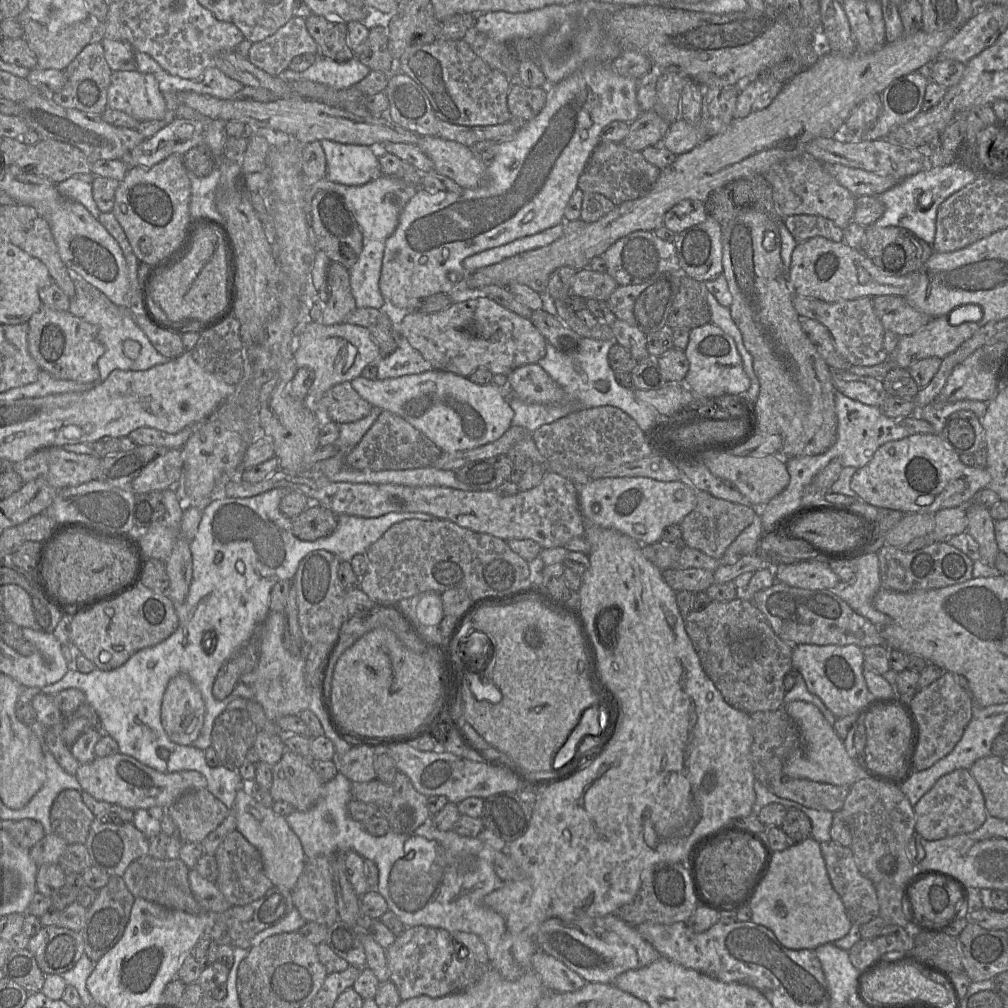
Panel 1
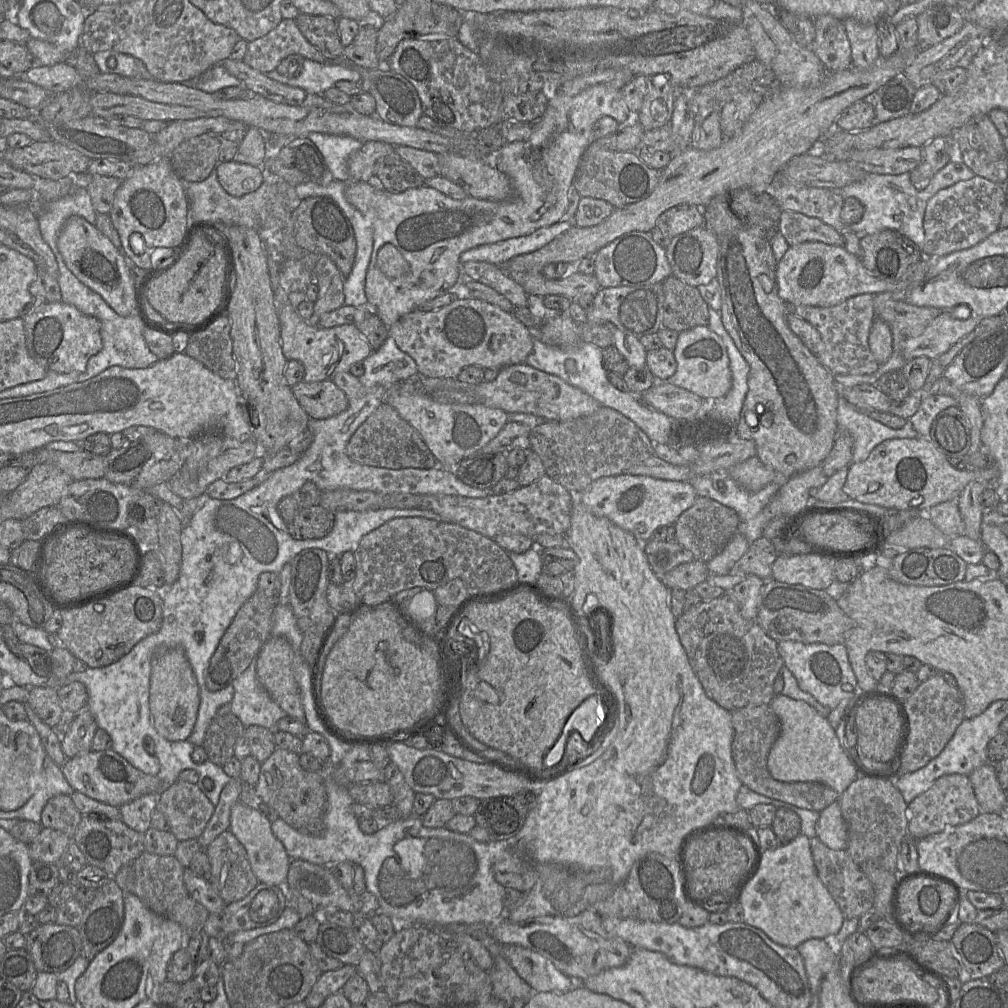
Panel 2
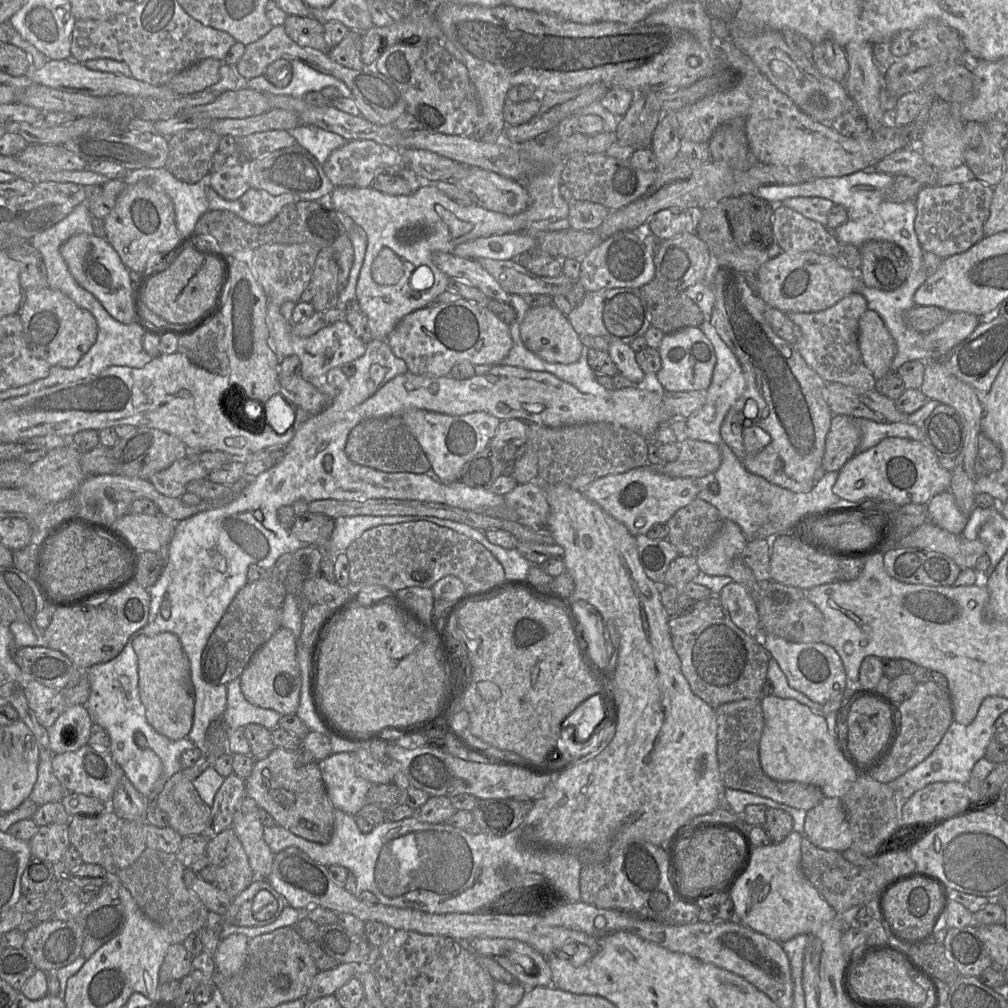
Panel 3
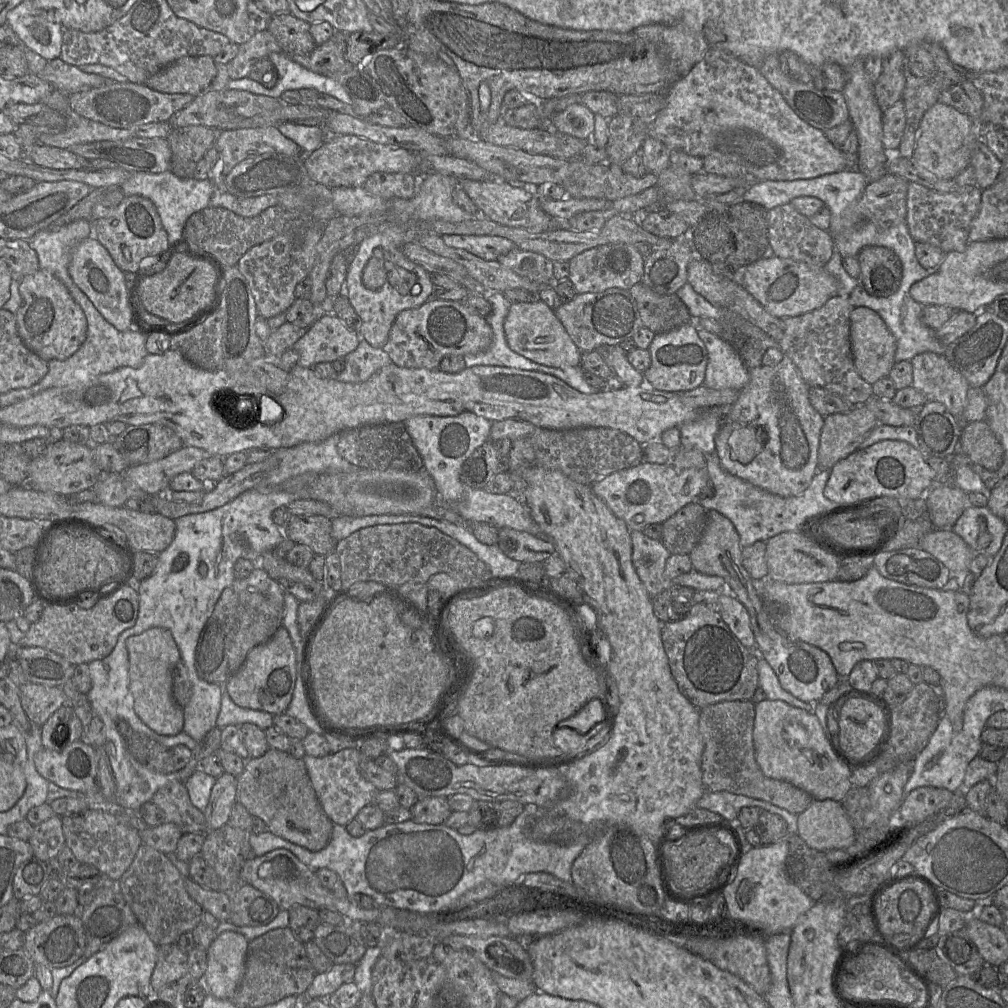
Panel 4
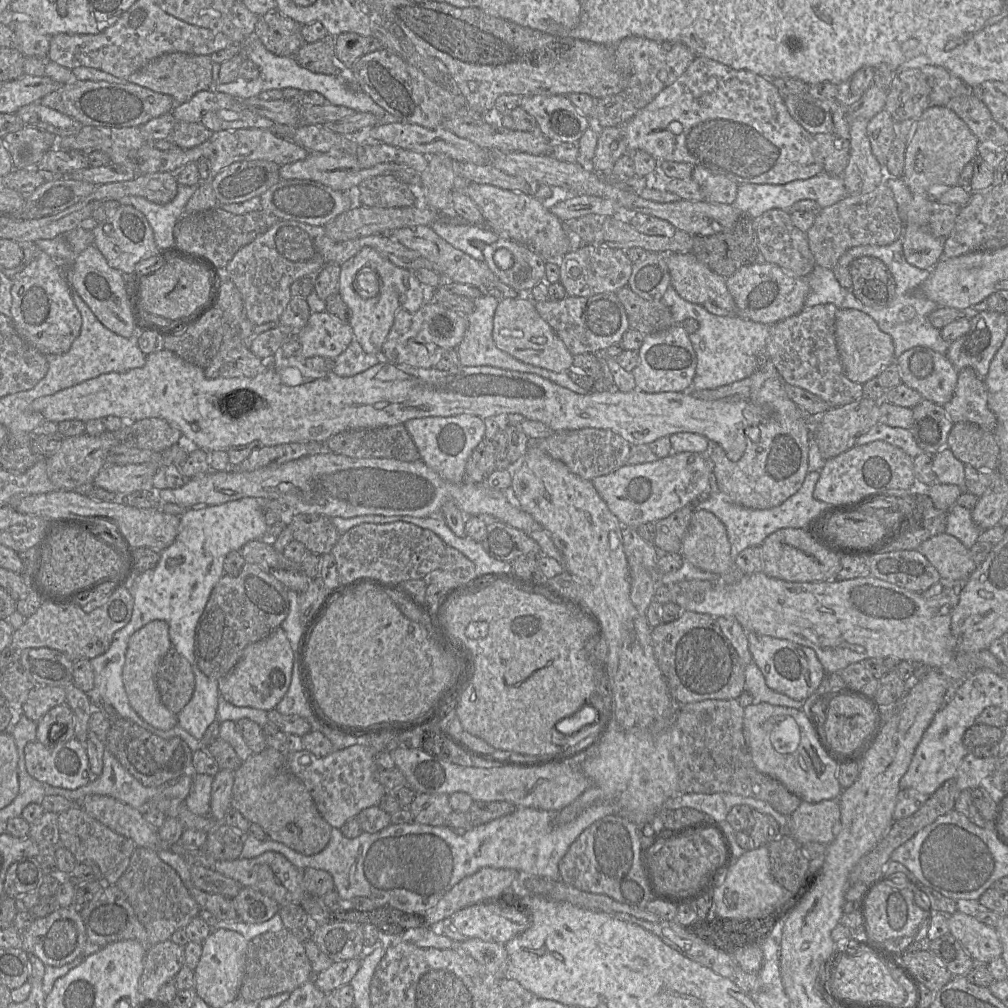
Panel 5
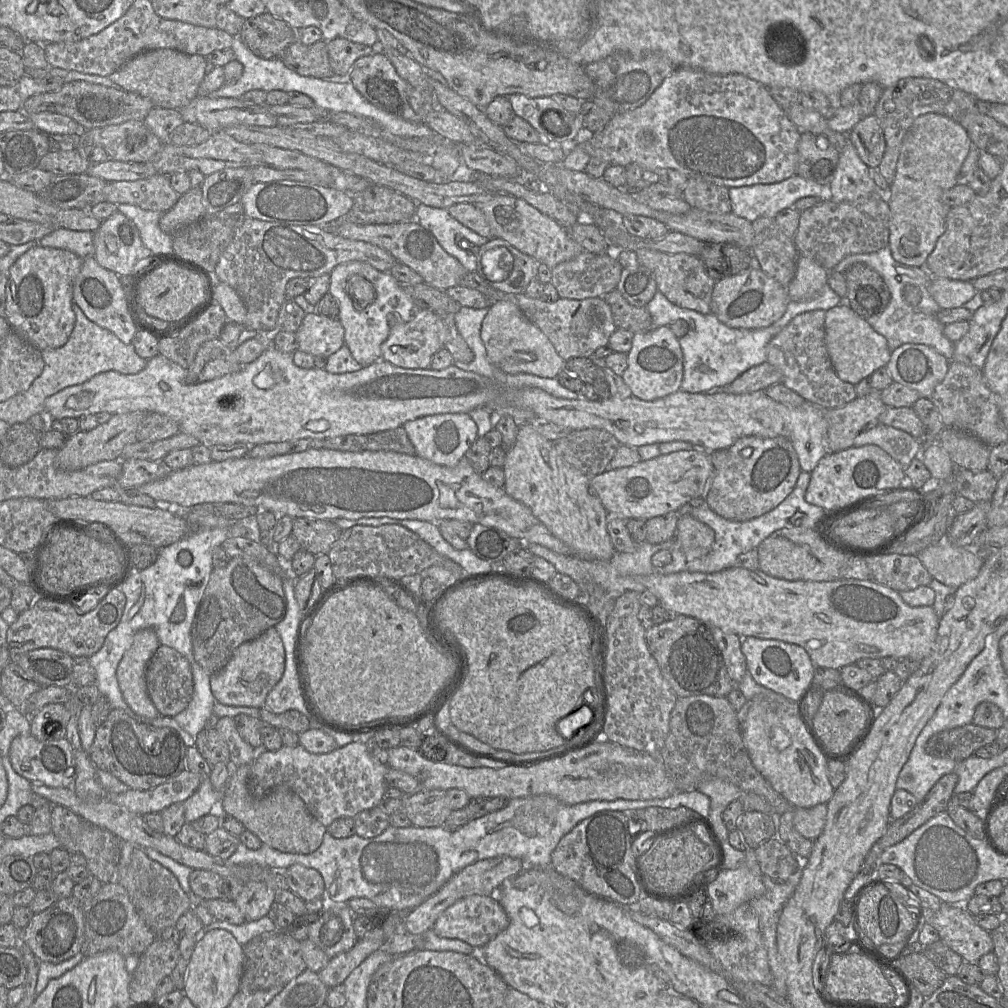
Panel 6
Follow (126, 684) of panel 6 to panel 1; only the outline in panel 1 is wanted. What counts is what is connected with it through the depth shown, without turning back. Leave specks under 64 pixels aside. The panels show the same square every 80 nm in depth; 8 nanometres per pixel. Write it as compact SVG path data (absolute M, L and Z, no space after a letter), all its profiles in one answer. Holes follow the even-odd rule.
M178 674L169 681L160 716L172 742L193 746L203 727L205 705L200 690L187 675Z

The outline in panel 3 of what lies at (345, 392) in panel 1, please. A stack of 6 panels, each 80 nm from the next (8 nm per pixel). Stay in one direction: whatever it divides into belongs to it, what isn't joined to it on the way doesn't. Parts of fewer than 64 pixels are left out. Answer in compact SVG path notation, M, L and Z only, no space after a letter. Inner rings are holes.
M300 375L279 376L279 381L280 395L291 405L303 409L308 416L322 412L332 403L328 396Z

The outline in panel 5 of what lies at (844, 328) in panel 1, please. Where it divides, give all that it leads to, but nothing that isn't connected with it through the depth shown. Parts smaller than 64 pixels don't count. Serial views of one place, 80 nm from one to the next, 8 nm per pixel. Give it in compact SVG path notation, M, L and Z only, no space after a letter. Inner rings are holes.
M832 303L819 304L774 323L776 326L767 345L767 356L785 383L800 387L820 397L831 408L844 406L864 397L862 384L853 382L846 377L839 358L835 341L835 321L838 309Z

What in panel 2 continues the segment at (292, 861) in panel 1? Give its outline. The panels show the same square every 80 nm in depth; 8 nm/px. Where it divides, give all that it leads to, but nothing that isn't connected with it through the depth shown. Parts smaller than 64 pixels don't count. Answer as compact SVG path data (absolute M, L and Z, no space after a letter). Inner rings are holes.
M240 801L232 807L229 831L244 846L252 872L259 882L279 887L287 898L289 888L286 885L286 879L291 858L282 842L274 835L271 826L272 823L260 811L250 808Z

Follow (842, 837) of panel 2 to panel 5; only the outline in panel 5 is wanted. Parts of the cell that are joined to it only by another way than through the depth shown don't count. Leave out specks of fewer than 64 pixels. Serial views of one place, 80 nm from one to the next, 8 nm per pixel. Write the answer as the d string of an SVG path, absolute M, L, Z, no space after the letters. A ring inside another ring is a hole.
M838 800L802 802L791 815L791 834L798 844L830 844L840 830Z

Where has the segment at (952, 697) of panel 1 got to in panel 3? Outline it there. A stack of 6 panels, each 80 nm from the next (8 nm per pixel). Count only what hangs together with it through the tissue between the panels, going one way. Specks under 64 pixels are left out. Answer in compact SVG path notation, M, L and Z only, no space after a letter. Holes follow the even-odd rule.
M932 680L916 685L910 698L899 704L900 731L893 749L885 762L870 778L889 783L924 761L940 743L953 719L950 694Z

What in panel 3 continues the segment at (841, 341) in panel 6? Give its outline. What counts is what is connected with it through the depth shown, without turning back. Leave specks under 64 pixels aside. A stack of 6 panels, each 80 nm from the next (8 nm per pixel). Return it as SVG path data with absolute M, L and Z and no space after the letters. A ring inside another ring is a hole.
M867 309L859 318L858 346L862 361L875 380L890 371L896 352L895 341L874 310Z

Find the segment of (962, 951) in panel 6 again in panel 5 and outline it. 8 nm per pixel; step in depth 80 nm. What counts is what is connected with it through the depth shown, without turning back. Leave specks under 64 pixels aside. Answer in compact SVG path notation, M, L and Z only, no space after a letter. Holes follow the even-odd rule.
M957 911L948 918L949 933L953 935L977 964L989 964L1001 957L1002 945L995 928L978 921L975 916Z

